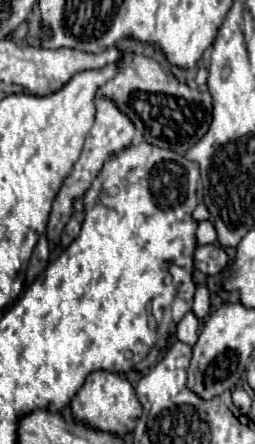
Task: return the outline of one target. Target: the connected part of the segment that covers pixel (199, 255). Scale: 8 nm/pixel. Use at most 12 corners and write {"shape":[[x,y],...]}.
{"shape":[[216,243],[198,245],[194,265],[204,275],[228,269],[230,257]]}

